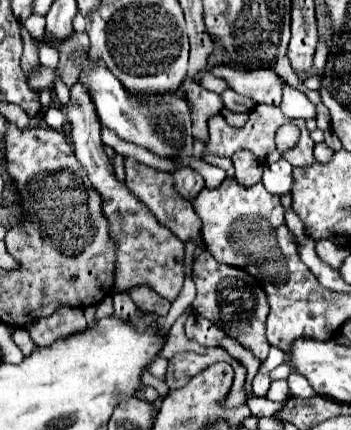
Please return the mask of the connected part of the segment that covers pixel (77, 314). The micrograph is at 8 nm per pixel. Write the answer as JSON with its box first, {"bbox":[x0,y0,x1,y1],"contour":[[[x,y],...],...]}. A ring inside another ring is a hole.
{"bbox":[28,305,86,345],"contour":[[[62,305],[52,313],[52,317],[38,319],[32,325],[28,325],[28,333],[36,345],[52,345],[56,339],[84,331],[86,329],[86,319],[80,307],[68,307]]]}

